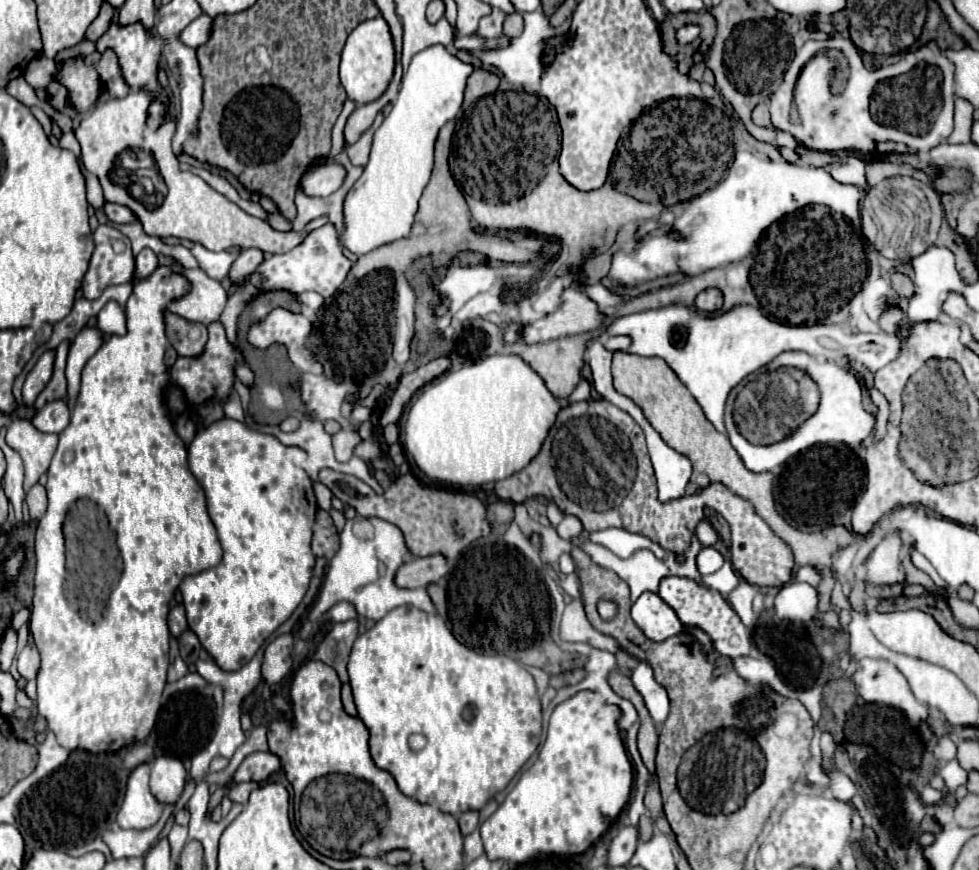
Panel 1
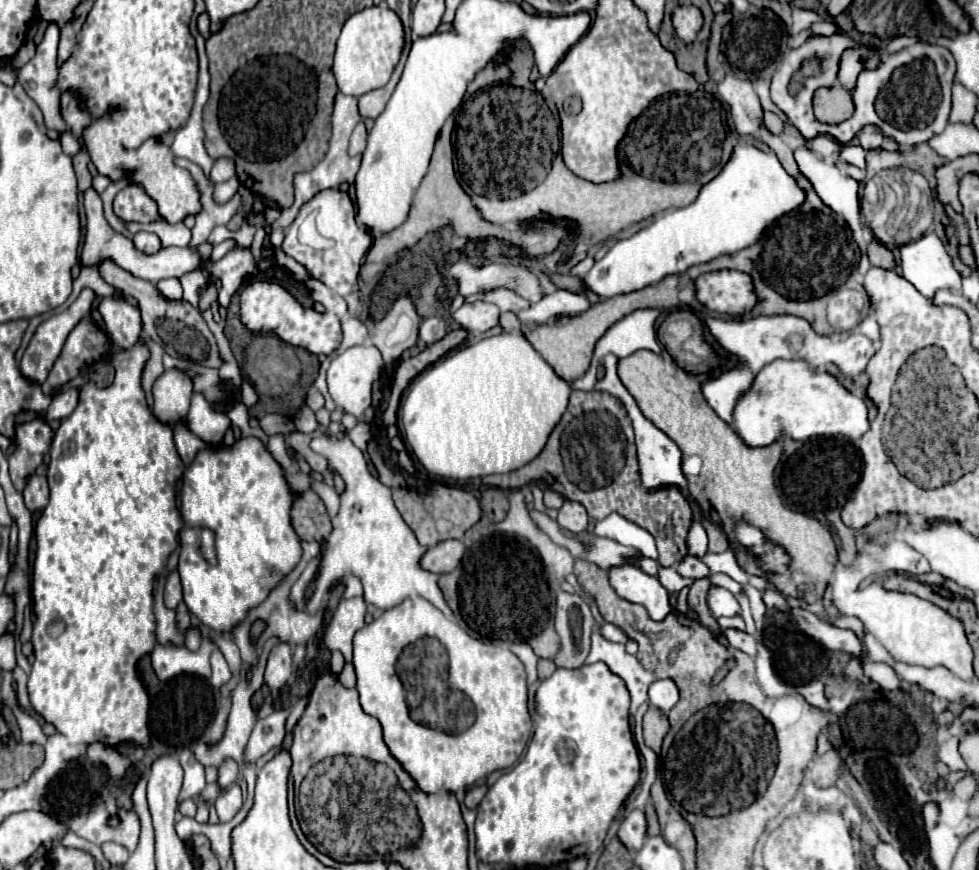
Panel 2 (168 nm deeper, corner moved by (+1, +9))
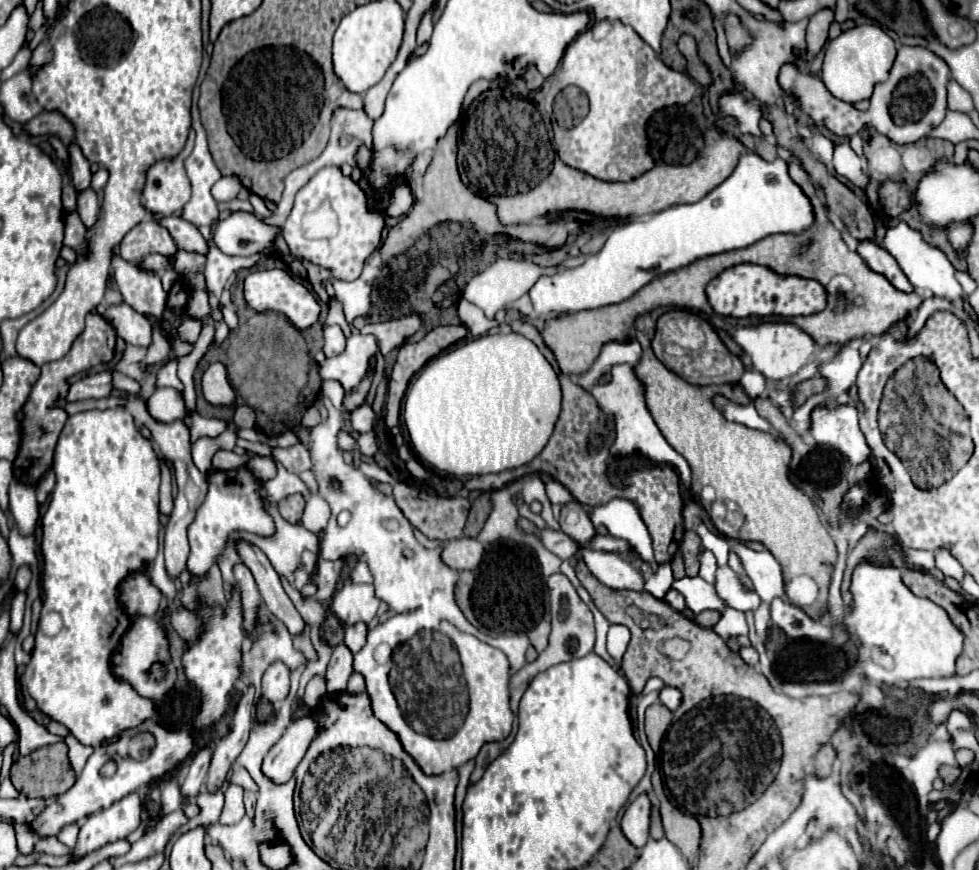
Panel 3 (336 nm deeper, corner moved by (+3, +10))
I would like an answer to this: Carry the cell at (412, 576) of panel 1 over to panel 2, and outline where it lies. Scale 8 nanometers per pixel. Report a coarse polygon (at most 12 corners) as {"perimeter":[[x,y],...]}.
{"perimeter":[[456,539],[430,547],[420,567],[448,573],[458,565],[466,547]]}

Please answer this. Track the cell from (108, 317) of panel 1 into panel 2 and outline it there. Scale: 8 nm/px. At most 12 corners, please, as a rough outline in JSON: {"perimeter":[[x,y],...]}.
{"perimeter":[[104,297],[98,311],[116,347],[128,349],[142,331],[138,307]]}

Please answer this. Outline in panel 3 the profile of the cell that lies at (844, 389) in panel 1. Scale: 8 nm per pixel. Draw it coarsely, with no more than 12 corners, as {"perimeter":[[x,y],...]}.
{"perimeter":[[854,406],[816,408],[810,434],[850,468],[870,458]]}

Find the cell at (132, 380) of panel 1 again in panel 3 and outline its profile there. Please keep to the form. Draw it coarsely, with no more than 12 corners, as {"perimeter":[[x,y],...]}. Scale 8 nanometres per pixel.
{"perimeter":[[124,408],[70,416],[24,684],[98,746],[156,714],[114,678],[118,584],[158,552],[160,462]]}

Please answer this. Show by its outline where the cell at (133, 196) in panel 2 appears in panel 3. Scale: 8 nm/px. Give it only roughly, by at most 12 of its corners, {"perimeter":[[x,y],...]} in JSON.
{"perimeter":[[180,216],[158,220],[180,250],[208,254],[208,242]]}

